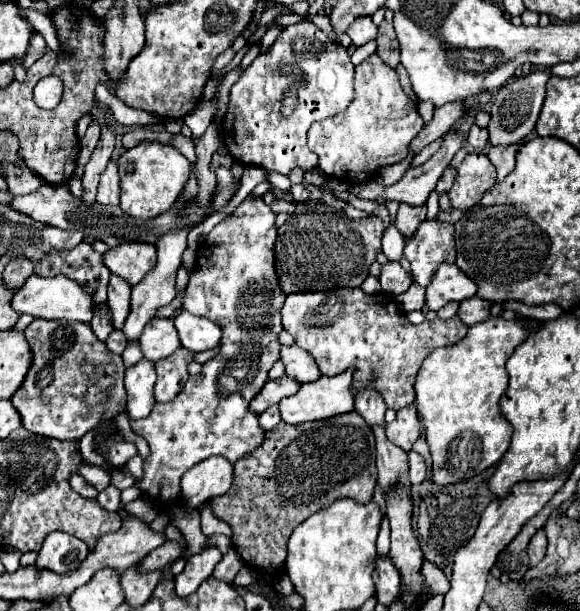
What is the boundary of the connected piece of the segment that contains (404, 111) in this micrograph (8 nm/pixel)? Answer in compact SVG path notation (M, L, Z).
M373 54L365 62L355 66L355 98L349 104L349 108L345 108L333 118L319 120L309 128L307 136L309 136L309 148L319 156L321 170L331 178L353 184L369 180L383 166L401 162L407 156L409 142L415 138L415 134L419 134L421 128L423 128L423 118L419 116L417 110L413 110L413 106L409 106L409 98L399 86L397 72L391 66L387 66L377 54Z

